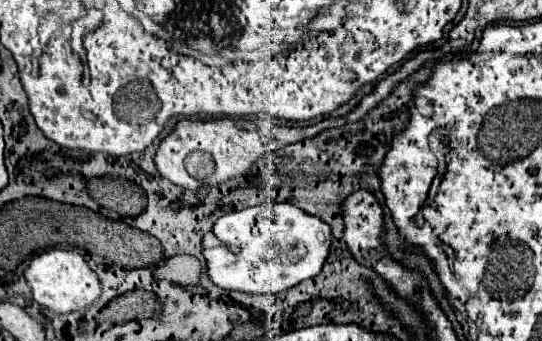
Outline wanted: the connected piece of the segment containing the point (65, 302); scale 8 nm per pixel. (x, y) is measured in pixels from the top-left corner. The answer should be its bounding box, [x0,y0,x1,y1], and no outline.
[25,249,101,313]

